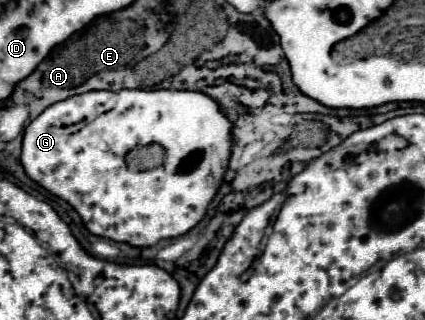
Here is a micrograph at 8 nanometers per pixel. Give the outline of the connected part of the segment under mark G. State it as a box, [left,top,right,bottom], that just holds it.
[21,90,231,246]

